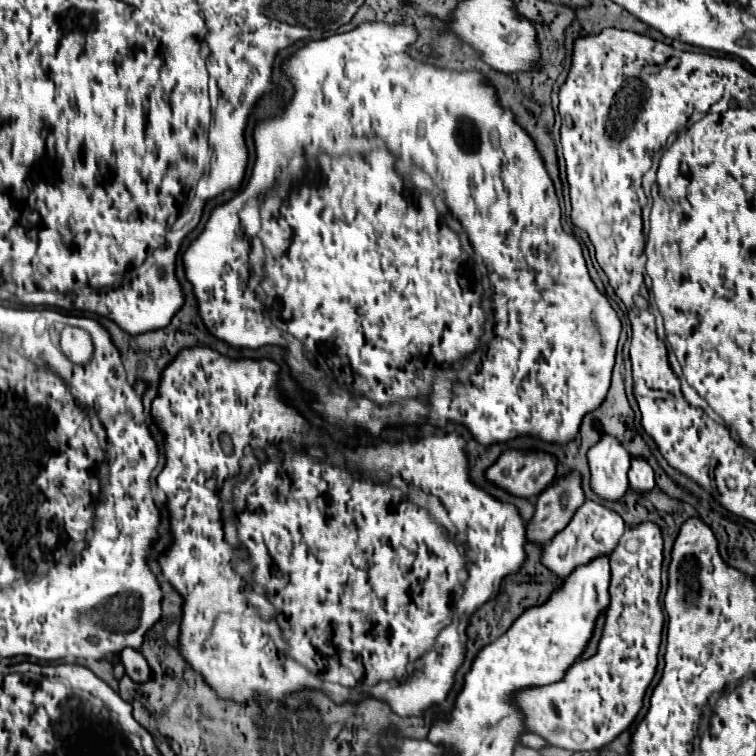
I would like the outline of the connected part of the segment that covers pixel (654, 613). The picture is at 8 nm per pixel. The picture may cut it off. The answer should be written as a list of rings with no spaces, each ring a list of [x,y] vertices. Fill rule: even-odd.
[[[644,522],[622,534],[620,544],[610,558],[610,606],[606,610],[598,654],[592,656],[594,676],[588,676],[588,668],[584,668],[588,660],[578,660],[578,666],[570,668],[564,680],[544,688],[518,692],[516,702],[526,714],[530,732],[540,734],[552,746],[566,750],[598,750],[631,726],[658,666],[664,626],[664,614],[658,602],[662,588],[662,558],[662,534],[656,524]]]

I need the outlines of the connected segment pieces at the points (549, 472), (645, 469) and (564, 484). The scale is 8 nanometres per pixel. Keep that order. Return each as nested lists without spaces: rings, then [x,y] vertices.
[[[506,450],[496,464],[486,470],[488,482],[496,484],[504,492],[518,496],[518,498],[532,498],[538,496],[556,476],[556,458],[542,452],[520,452],[520,450]]]
[[[632,458],[628,480],[630,480],[632,492],[650,492],[656,486],[654,484],[654,472],[644,458]]]
[[[568,474],[548,486],[536,502],[534,516],[526,524],[526,540],[532,544],[548,544],[572,520],[578,506],[584,504],[584,492],[578,474]]]

